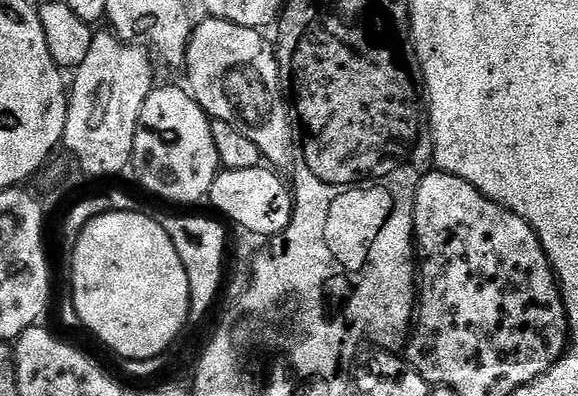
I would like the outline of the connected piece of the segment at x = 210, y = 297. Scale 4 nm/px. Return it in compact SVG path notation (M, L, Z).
M164 214L159 215L158 218L162 228L166 228L174 248L178 248L178 256L182 256L182 268L186 268L186 276L190 280L190 304L193 319L207 316L208 309L216 302L216 297L221 297L222 287L226 282L226 272L224 276L224 230L215 222L217 219L212 218L199 218L196 214L184 214L181 218L176 214Z

